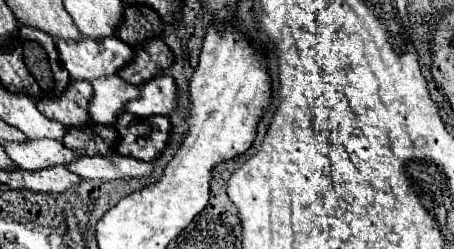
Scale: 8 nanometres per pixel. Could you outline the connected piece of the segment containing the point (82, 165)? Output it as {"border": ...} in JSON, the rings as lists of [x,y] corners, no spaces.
{"border":[[[81,156],[75,162],[67,164],[67,168],[81,178],[91,180],[123,180],[123,178],[147,178],[153,172],[149,162],[141,162],[129,156]]]}

